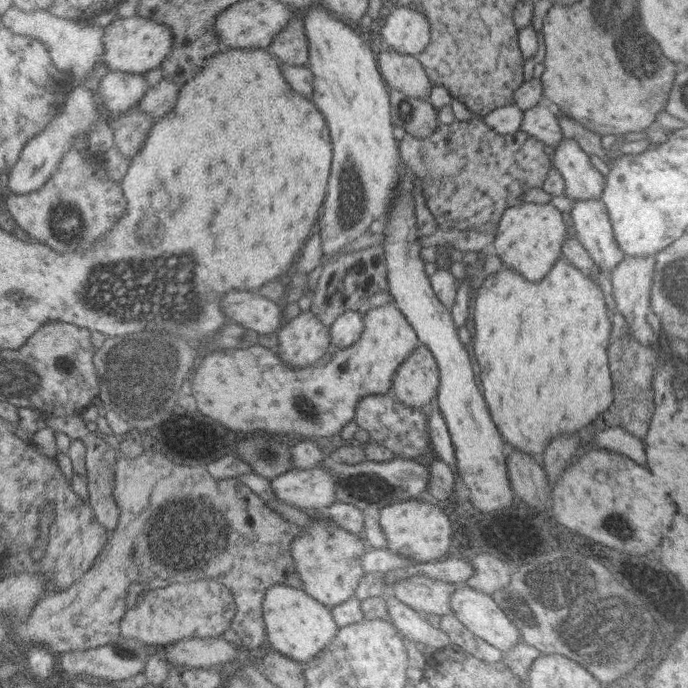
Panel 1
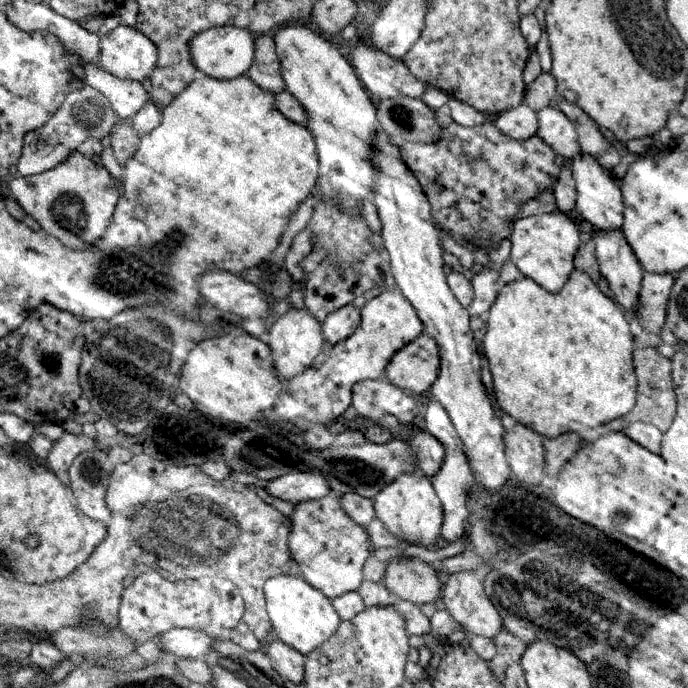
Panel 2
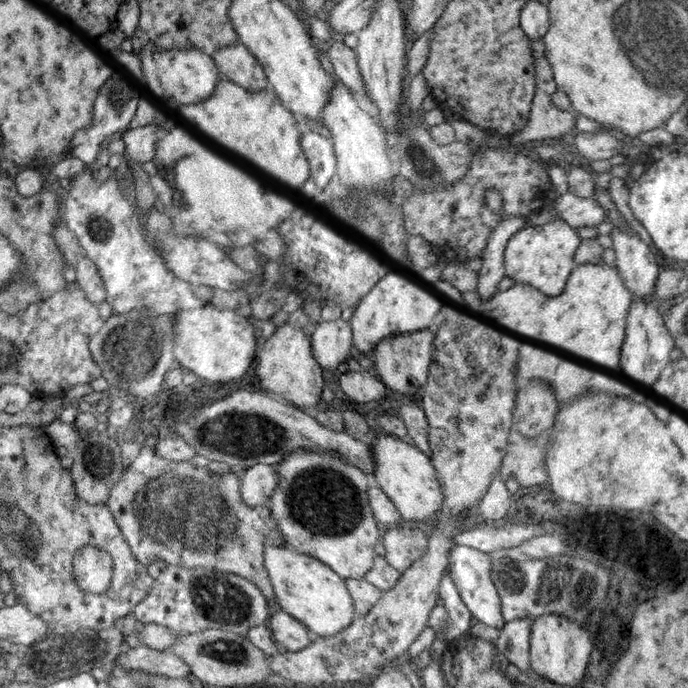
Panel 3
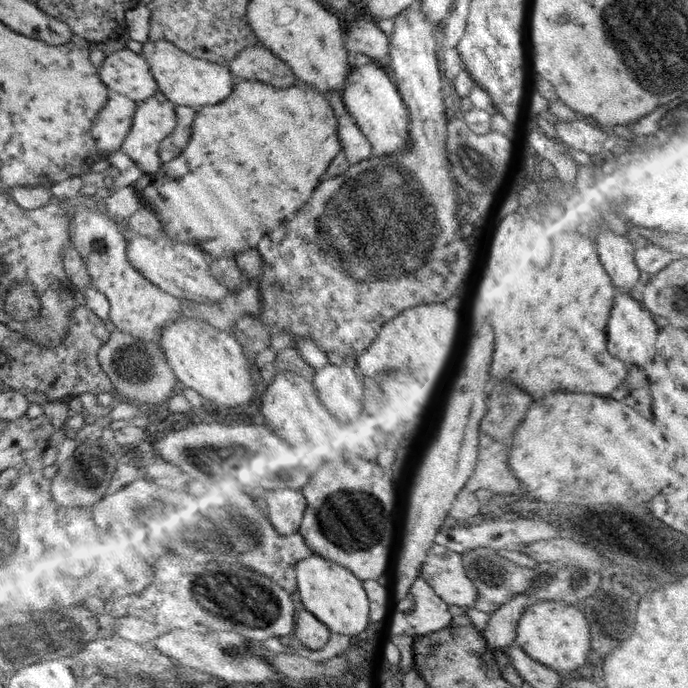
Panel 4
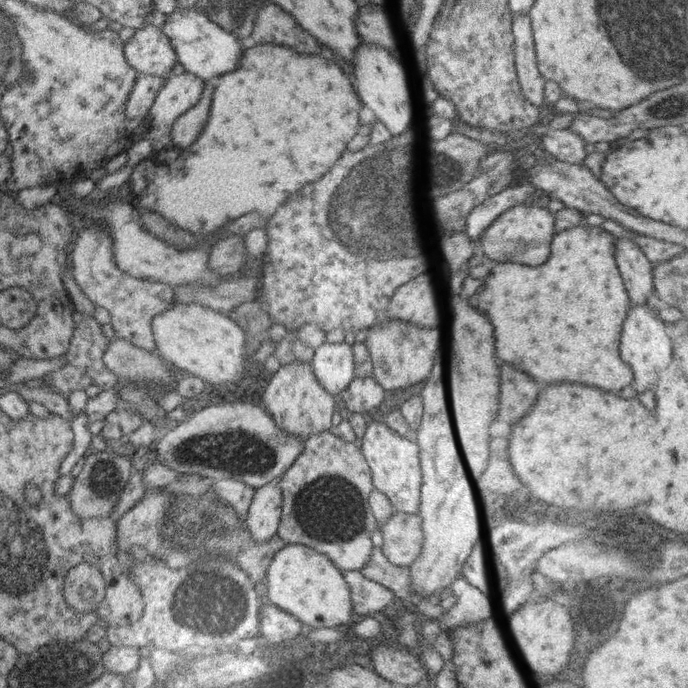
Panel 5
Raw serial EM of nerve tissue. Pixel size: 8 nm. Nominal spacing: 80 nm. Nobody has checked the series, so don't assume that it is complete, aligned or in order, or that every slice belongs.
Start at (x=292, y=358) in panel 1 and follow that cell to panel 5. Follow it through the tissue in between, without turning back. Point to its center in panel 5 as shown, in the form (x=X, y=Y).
(x=295, y=400)

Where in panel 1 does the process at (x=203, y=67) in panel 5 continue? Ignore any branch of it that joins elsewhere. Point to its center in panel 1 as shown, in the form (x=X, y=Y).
(x=251, y=24)

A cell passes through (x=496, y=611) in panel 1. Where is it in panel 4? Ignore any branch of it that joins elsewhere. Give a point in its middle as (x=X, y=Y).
(x=444, y=574)

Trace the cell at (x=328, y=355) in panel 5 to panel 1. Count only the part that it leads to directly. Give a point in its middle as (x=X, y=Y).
(x=345, y=332)

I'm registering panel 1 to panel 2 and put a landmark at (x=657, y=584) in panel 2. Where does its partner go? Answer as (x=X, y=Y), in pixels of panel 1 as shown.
(x=667, y=595)

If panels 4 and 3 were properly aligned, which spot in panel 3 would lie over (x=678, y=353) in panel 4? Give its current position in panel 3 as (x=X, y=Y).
(x=683, y=380)

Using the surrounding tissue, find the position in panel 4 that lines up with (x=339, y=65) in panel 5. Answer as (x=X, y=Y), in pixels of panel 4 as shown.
(x=320, y=85)

